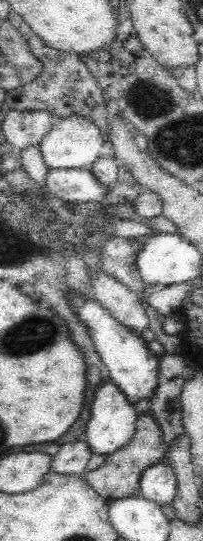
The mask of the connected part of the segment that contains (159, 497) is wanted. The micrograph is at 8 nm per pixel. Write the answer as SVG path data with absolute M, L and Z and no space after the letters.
M160 460L140 476L138 493L159 505L168 504L176 492L176 477L168 462Z

